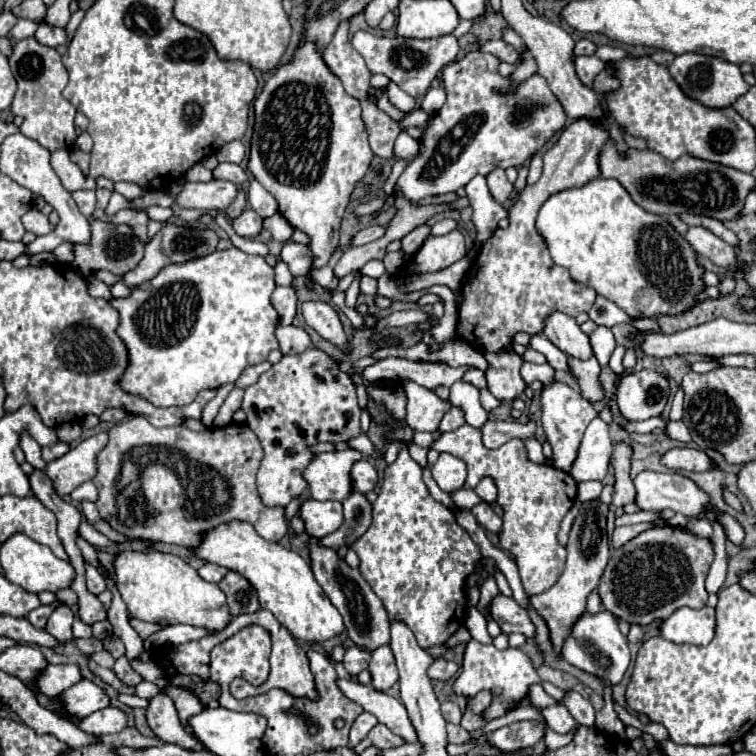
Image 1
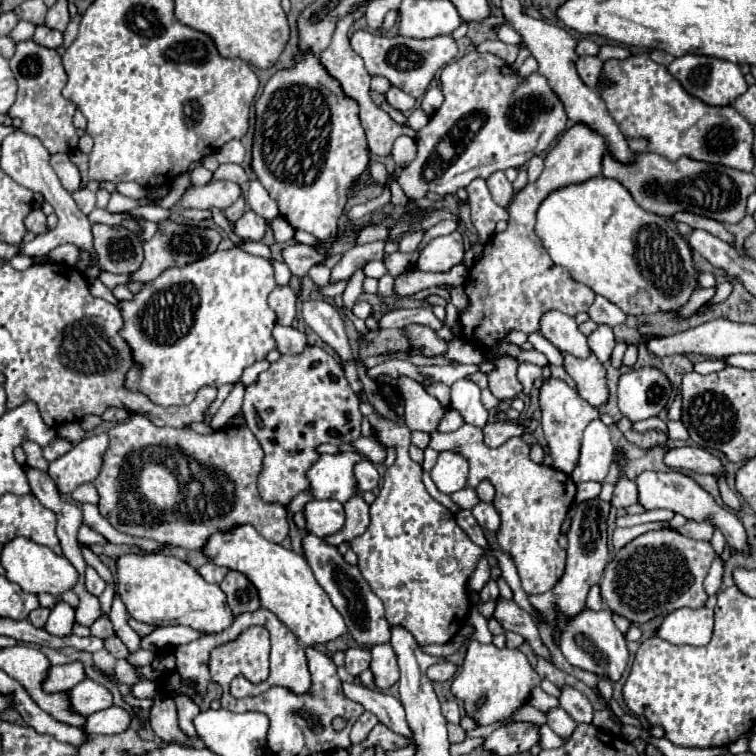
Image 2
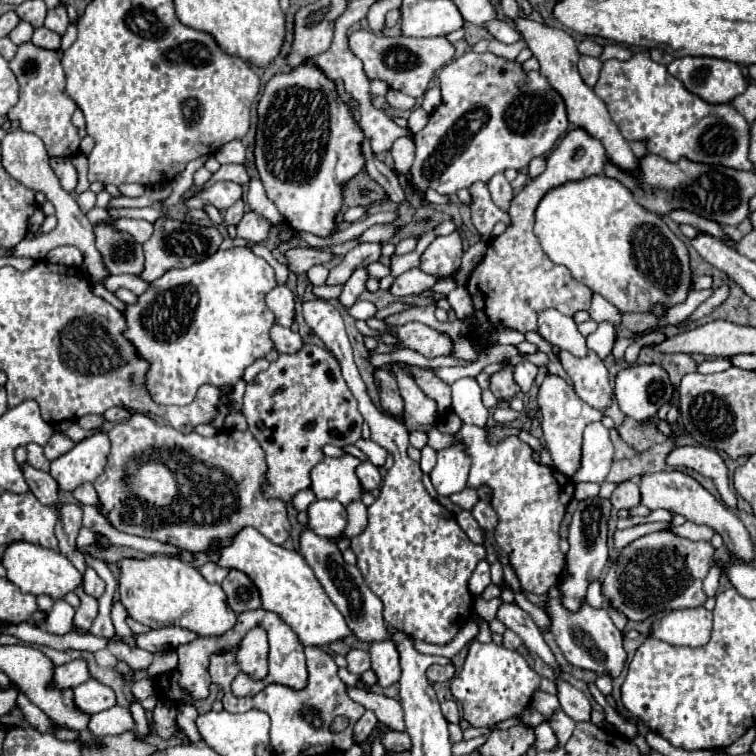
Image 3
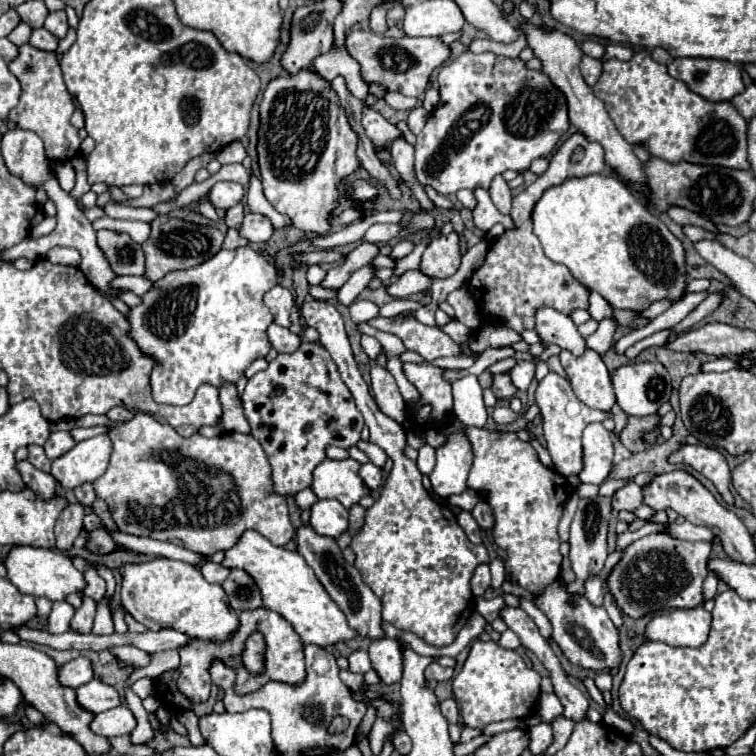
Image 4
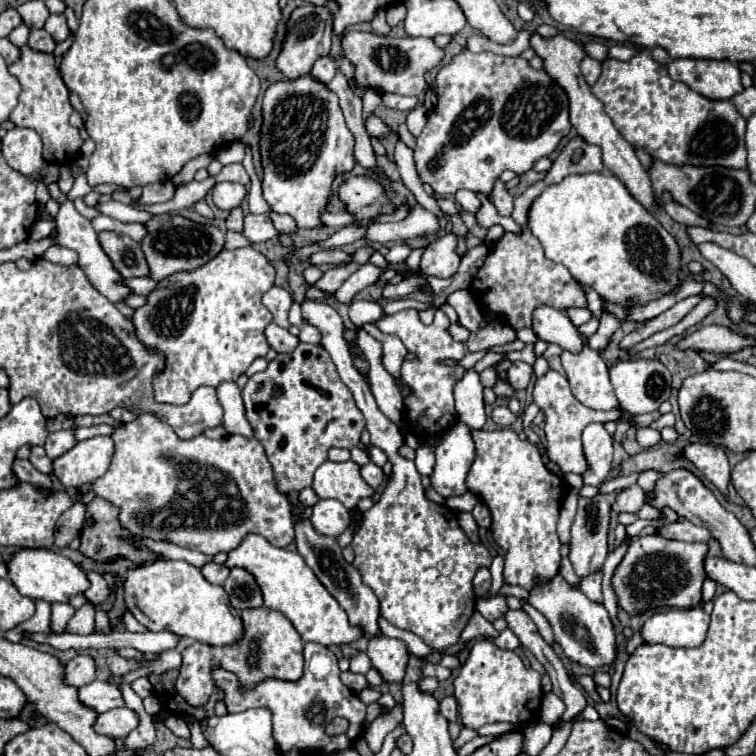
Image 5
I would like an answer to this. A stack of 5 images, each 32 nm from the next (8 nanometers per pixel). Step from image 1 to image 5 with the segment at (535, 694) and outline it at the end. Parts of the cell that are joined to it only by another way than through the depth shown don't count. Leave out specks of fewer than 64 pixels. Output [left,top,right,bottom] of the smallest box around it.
[540,692,564,726]

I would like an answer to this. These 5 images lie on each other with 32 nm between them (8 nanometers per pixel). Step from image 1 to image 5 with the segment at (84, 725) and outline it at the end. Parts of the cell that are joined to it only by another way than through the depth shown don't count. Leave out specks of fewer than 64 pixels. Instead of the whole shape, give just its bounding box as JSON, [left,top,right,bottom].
[94,706,140,738]

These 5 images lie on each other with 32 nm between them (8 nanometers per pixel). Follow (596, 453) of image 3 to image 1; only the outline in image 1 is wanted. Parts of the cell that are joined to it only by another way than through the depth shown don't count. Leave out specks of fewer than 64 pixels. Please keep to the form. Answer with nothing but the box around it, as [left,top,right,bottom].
[570,418,612,482]

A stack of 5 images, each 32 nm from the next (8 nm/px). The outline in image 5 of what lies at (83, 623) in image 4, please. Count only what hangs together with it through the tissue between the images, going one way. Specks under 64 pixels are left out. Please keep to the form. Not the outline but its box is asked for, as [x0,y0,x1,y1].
[64,602,94,634]

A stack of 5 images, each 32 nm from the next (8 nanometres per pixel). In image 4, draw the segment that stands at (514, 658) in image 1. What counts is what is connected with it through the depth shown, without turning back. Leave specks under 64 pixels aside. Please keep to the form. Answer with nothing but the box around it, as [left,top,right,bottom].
[454,640,540,730]

